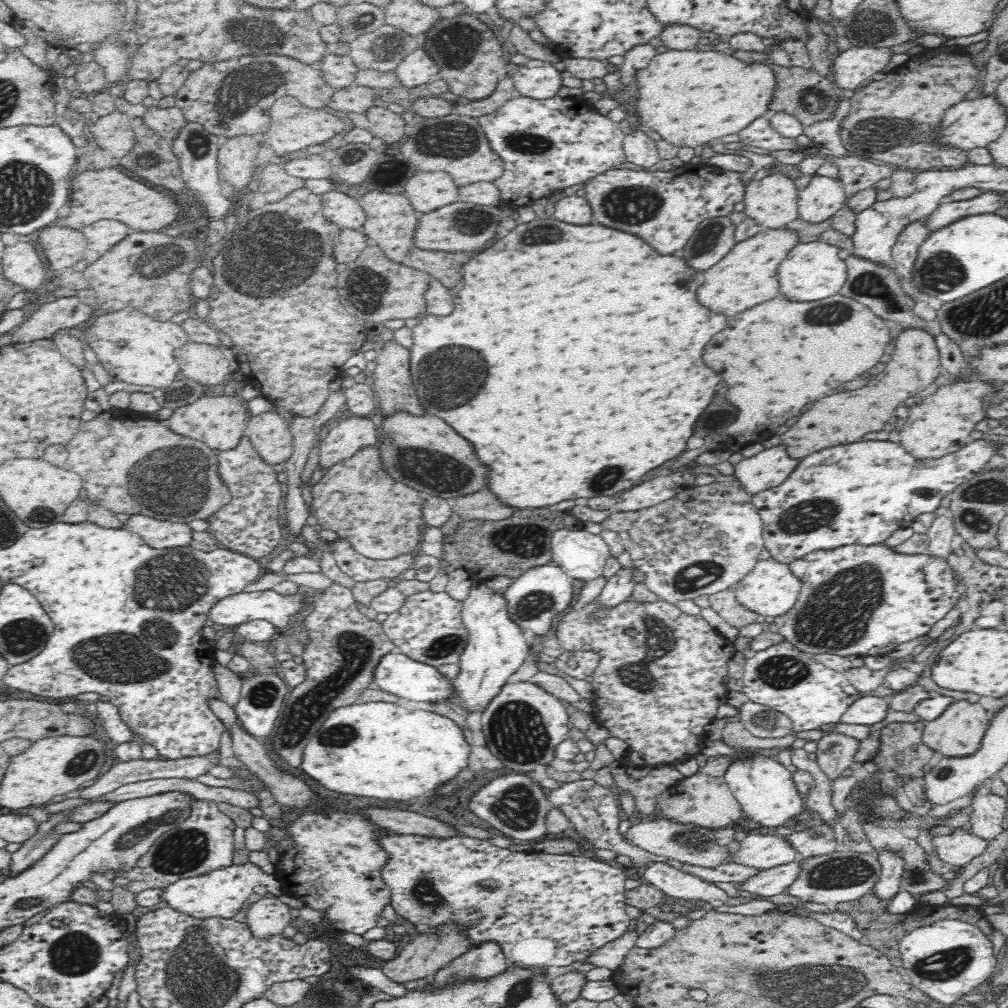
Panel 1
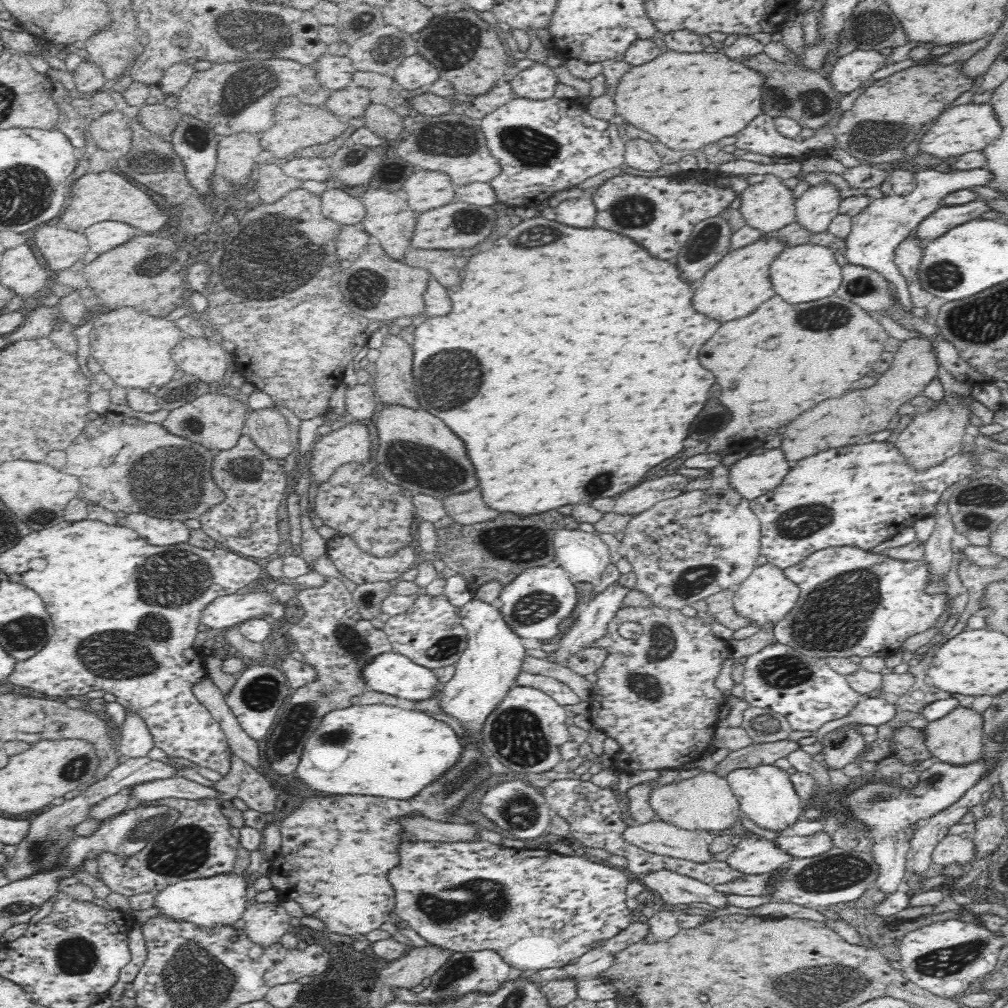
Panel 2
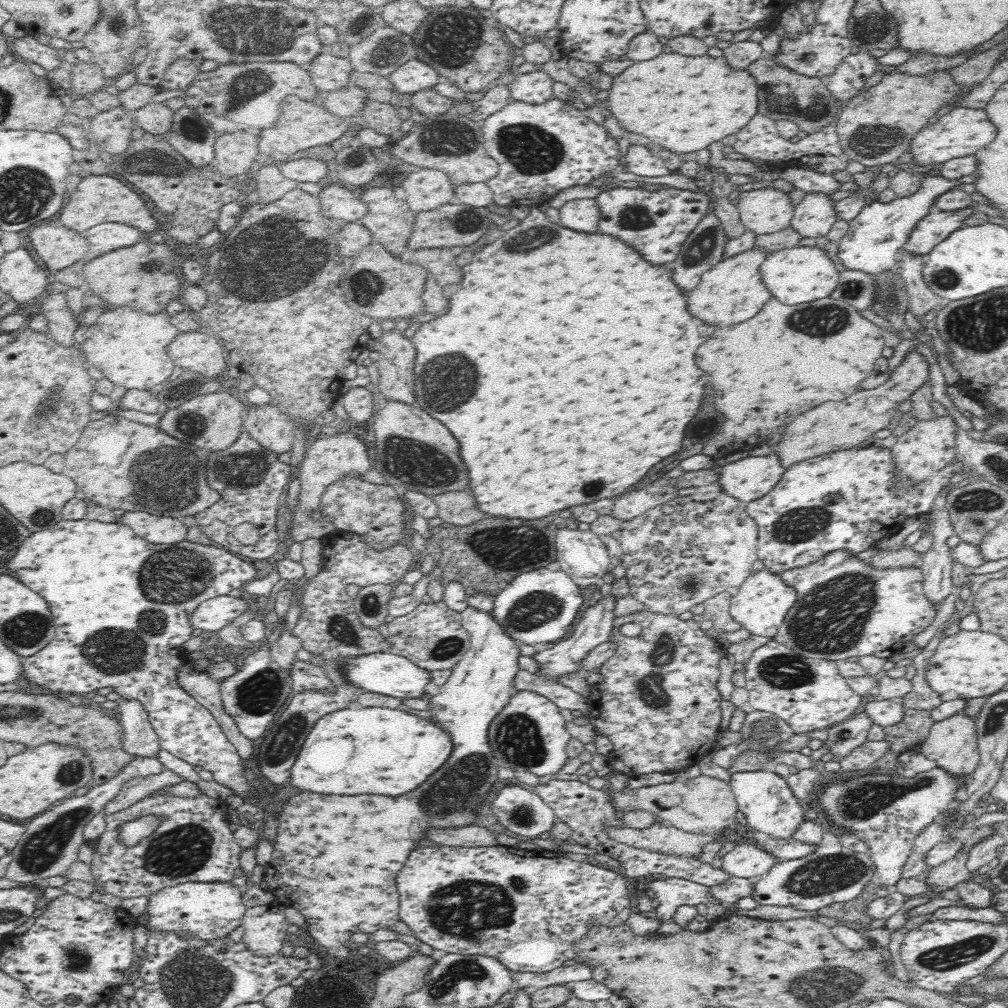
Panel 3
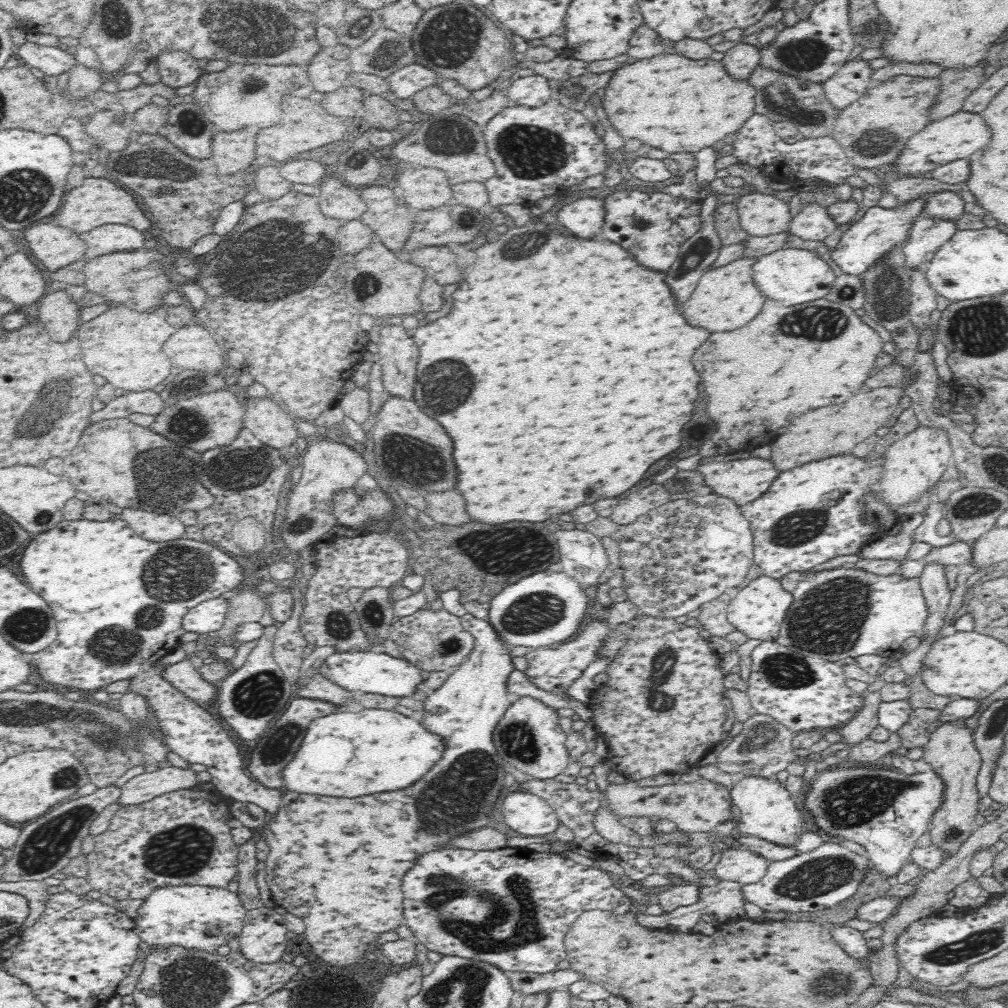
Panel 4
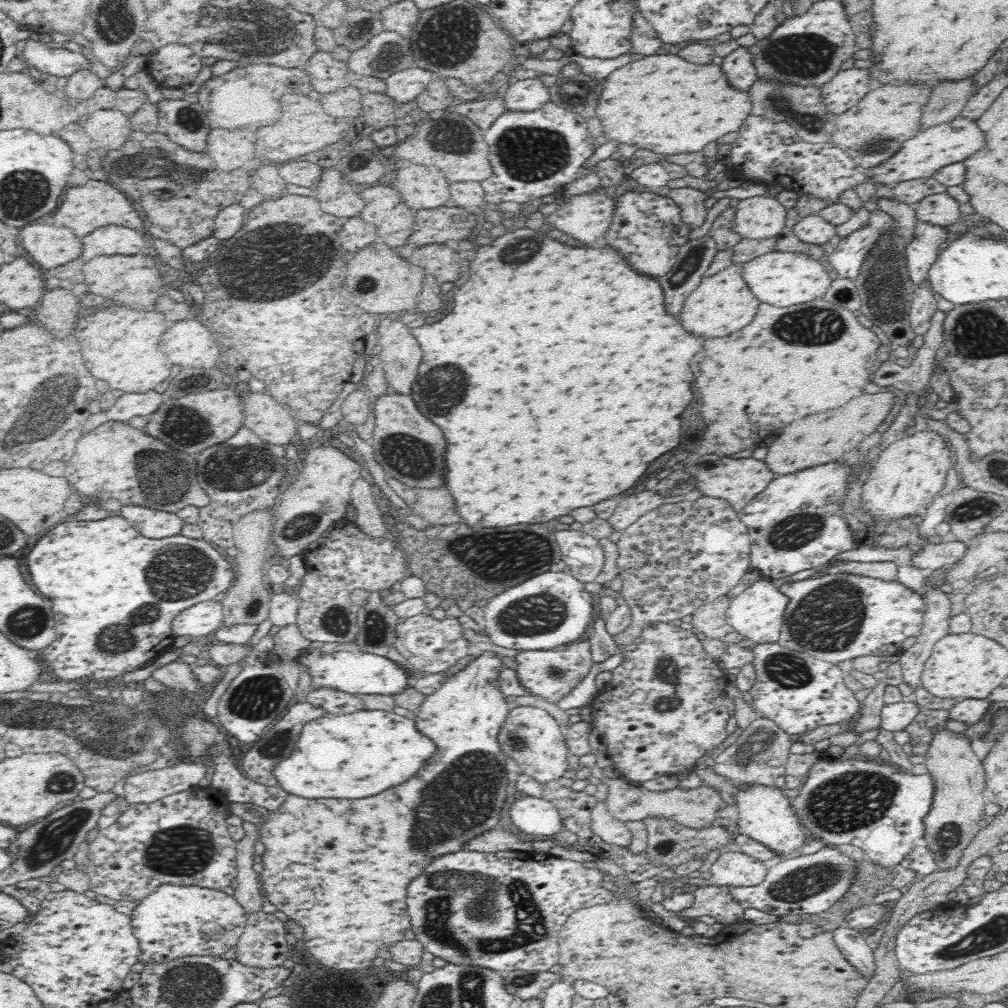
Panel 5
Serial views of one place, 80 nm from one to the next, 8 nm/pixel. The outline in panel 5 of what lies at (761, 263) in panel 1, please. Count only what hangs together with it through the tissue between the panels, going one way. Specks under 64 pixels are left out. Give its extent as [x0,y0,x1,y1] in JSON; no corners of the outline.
[680,263,760,338]

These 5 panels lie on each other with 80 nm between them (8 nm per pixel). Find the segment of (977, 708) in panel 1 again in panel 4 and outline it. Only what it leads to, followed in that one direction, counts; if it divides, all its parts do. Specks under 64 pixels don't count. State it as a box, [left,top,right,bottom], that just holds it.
[922,720,986,858]

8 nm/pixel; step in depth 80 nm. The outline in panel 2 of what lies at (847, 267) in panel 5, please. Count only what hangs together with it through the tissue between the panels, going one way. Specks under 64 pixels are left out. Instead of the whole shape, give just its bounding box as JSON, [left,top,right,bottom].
[843,168,992,313]

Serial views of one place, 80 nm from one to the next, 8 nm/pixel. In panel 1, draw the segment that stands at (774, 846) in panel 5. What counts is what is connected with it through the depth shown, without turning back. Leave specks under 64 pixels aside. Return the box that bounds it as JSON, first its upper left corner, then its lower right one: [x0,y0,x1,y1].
[725,755,806,828]

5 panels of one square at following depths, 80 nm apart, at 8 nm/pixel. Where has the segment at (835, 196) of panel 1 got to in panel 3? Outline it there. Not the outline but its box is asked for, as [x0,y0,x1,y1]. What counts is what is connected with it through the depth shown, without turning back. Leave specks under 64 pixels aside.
[789,194,837,238]

